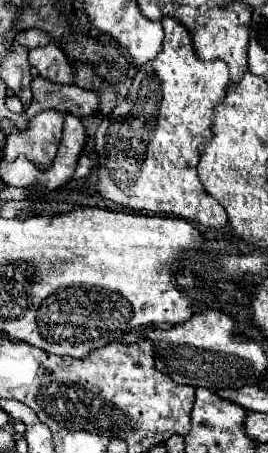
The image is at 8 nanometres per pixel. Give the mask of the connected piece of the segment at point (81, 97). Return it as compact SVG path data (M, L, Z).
M43 77L33 79L33 101L25 111L25 117L31 119L39 111L55 109L61 113L73 113L75 117L91 117L99 111L99 95L77 85L57 85Z

